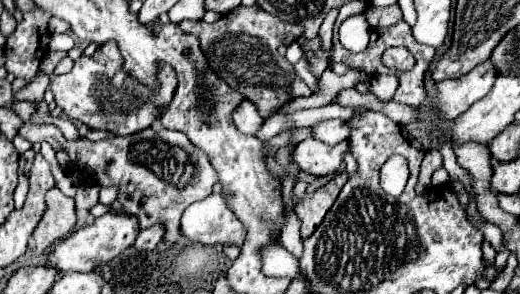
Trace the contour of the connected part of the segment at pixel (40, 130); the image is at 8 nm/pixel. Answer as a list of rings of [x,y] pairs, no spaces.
[[[26,122],[20,128],[18,134],[22,134],[30,142],[48,142],[56,152],[58,150],[68,152],[68,156],[74,162],[74,166],[78,166],[80,170],[84,170],[92,178],[96,178],[96,182],[100,186],[118,186],[118,202],[122,204],[122,210],[138,218],[140,230],[160,224],[164,228],[162,240],[168,246],[174,246],[182,238],[182,234],[180,234],[180,218],[182,218],[182,212],[192,202],[198,202],[198,200],[210,196],[212,194],[212,186],[218,182],[218,174],[216,174],[214,166],[210,164],[206,152],[198,150],[186,138],[186,134],[172,132],[172,130],[166,130],[162,126],[150,126],[150,128],[146,128],[146,130],[142,130],[138,134],[130,134],[126,138],[122,138],[122,136],[108,136],[108,138],[98,140],[98,142],[88,142],[84,138],[78,138],[78,140],[70,142],[70,140],[66,140],[62,136],[62,132],[56,126],[50,126],[50,124],[38,126],[38,124],[32,124],[32,122]]]

